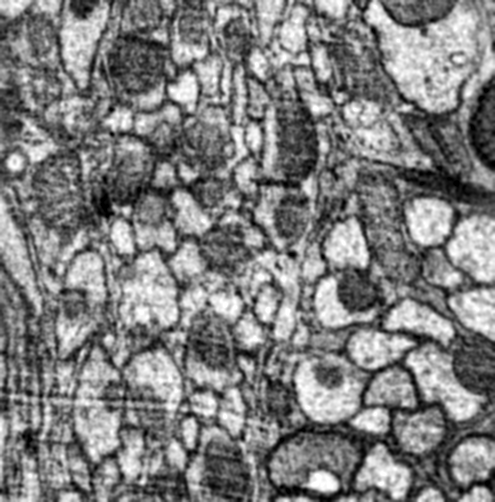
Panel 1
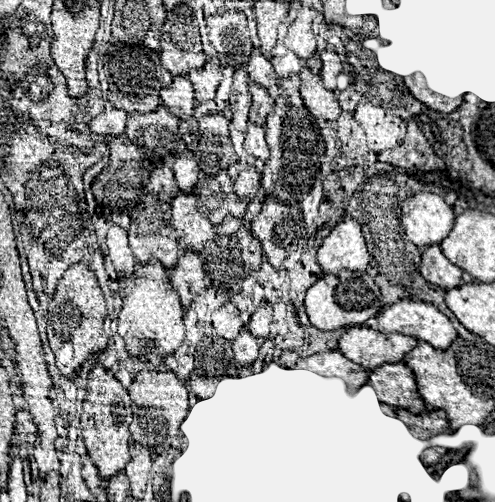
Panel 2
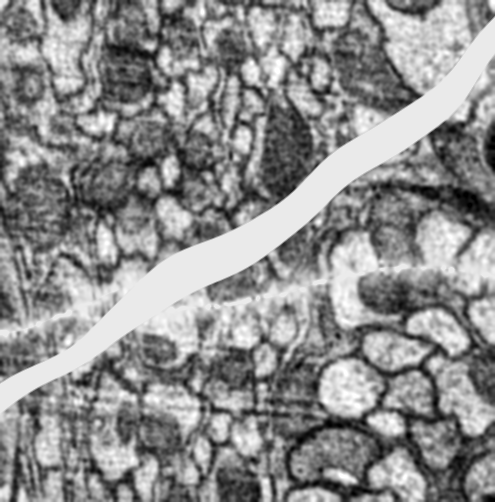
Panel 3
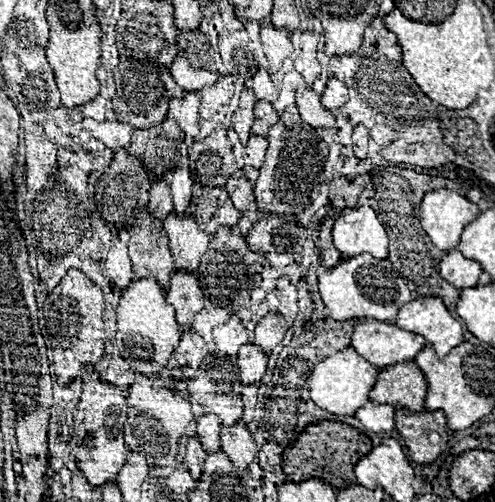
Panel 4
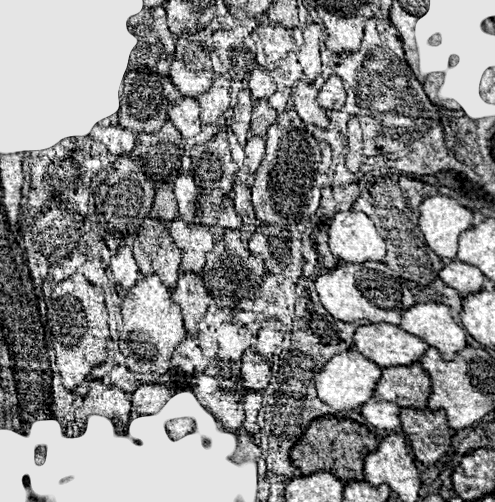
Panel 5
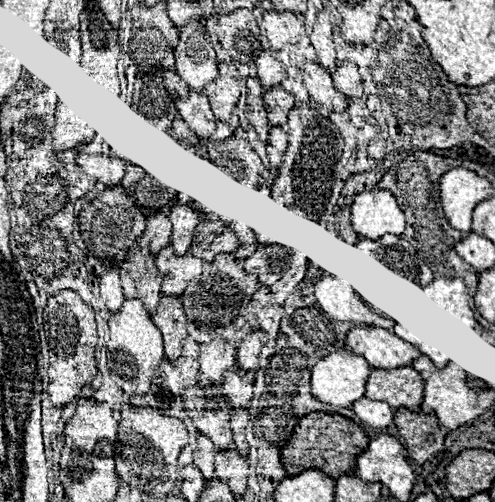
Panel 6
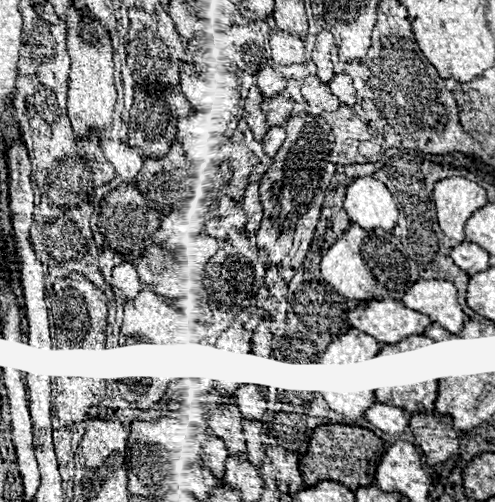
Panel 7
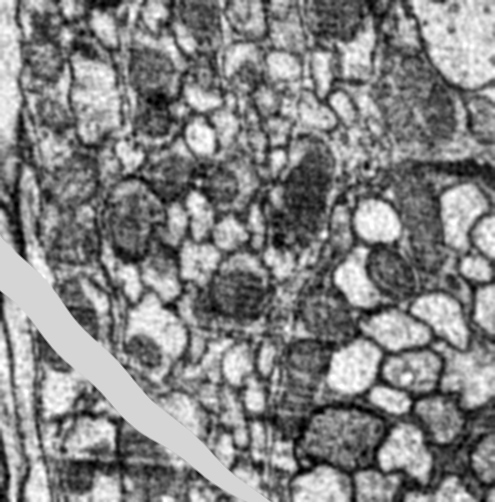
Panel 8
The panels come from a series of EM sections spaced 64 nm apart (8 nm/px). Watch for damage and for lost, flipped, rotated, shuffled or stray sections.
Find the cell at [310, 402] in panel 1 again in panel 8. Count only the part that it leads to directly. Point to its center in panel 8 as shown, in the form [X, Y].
[353, 370]

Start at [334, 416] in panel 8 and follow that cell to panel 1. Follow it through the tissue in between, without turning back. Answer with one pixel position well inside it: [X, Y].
[287, 468]

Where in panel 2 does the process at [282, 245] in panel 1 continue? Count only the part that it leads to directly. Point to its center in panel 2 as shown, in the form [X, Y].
[280, 229]

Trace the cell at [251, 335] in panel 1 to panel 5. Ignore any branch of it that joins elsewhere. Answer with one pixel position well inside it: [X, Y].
[256, 371]

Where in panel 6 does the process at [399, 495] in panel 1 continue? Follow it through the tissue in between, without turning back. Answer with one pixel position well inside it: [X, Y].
[384, 462]

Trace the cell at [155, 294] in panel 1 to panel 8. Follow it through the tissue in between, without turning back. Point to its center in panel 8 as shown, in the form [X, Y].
[156, 338]

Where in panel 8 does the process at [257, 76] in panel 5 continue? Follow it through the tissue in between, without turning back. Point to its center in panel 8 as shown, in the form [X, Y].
[266, 100]

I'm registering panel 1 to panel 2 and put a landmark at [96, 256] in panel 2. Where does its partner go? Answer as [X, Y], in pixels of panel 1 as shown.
[102, 249]

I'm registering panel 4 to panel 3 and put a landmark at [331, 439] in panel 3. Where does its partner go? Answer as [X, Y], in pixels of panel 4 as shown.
[321, 437]

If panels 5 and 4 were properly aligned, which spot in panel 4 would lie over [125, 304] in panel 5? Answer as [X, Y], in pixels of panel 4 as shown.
[121, 310]

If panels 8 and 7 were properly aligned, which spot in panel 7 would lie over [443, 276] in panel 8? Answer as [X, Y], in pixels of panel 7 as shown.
[441, 264]

